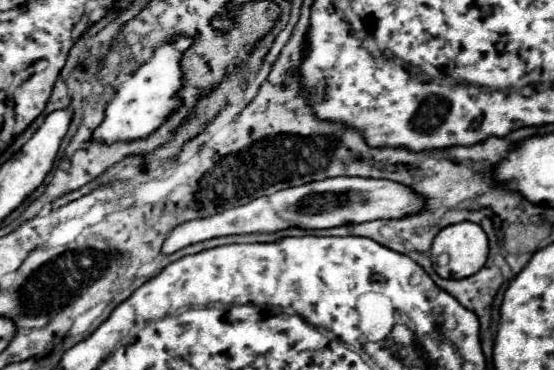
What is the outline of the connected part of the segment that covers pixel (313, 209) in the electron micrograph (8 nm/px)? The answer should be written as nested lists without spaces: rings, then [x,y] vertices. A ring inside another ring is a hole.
[[[333,177],[323,181],[305,183],[299,187],[289,187],[277,191],[275,195],[253,199],[243,207],[233,207],[203,219],[191,219],[191,223],[181,223],[163,241],[161,253],[169,255],[187,245],[207,241],[223,235],[241,233],[275,233],[289,227],[299,229],[327,229],[337,225],[353,225],[375,219],[401,219],[409,213],[417,213],[423,207],[423,197],[419,197],[411,187],[405,187],[387,179],[363,179],[363,177]]]

